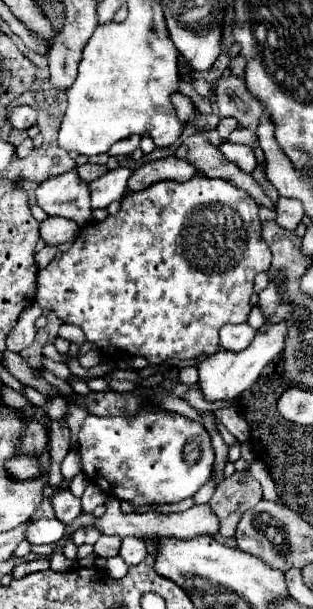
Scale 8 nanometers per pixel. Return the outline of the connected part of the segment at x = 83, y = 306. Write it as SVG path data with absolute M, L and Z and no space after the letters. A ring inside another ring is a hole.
M195 174L187 182L155 182L147 186L147 190L127 194L121 202L121 210L115 216L107 216L103 222L91 222L85 228L79 230L73 246L61 254L61 258L53 258L47 268L39 270L37 274L37 294L35 300L41 308L55 312L55 316L65 322L65 324L75 324L83 328L85 336L103 352L103 356L109 354L109 346L119 348L125 356L143 356L151 364L163 364L163 362L189 362L195 360L197 356L205 354L211 356L215 354L221 344L219 344L219 330L223 324L241 324L247 322L249 312L251 312L251 294L253 294L253 278L259 272L269 270L271 266L271 252L269 246L263 242L261 236L261 222L259 222L259 206L251 202L249 194L243 194L243 190L235 190L231 182L223 182L217 178L203 178L201 174Z

